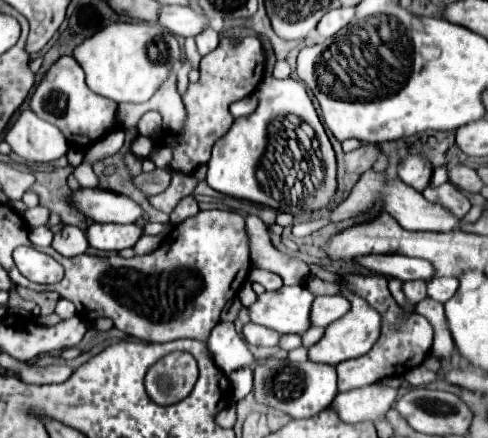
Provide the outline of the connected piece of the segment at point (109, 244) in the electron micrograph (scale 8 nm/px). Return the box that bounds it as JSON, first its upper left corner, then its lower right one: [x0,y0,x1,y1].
[86,224,142,252]

